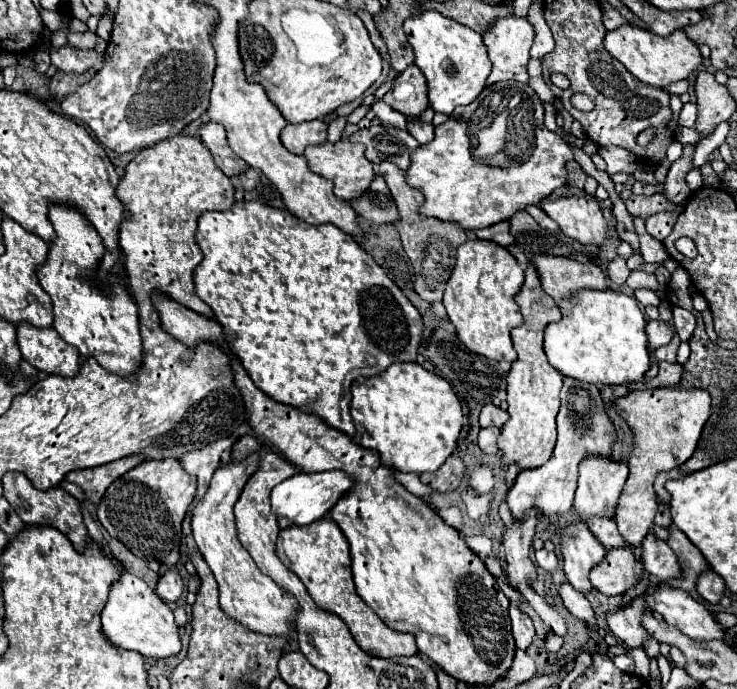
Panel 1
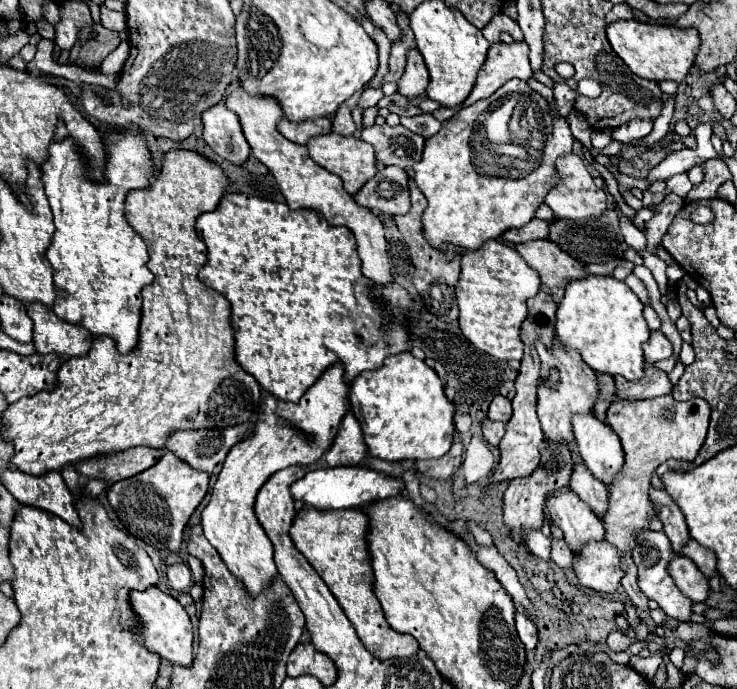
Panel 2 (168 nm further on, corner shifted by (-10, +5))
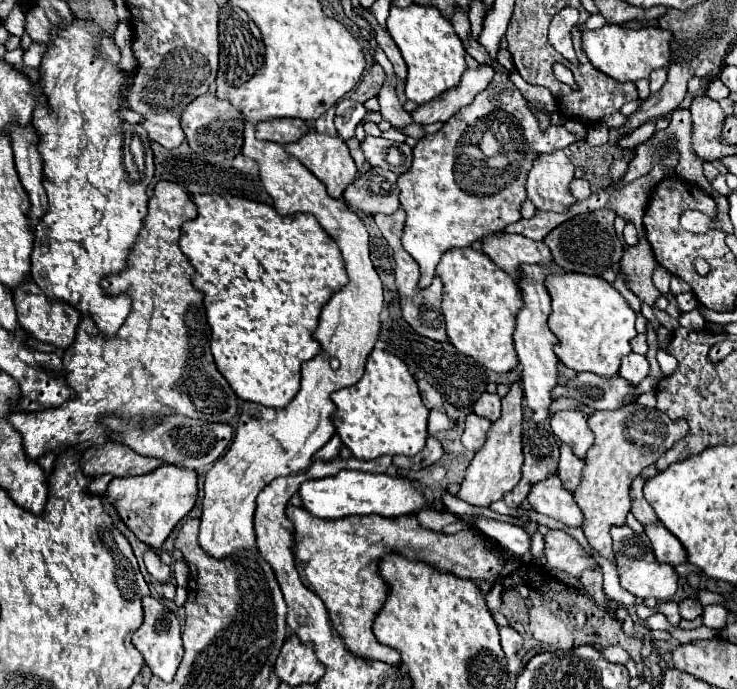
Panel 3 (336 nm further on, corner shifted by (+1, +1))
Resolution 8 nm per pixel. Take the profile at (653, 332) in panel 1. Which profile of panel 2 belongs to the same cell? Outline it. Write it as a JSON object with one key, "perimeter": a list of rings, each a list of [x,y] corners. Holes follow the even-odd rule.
{"perimeter":[[[652,332],[650,340],[644,344],[644,360],[646,364],[654,364],[658,360],[666,360],[672,356],[672,344],[662,332]]]}

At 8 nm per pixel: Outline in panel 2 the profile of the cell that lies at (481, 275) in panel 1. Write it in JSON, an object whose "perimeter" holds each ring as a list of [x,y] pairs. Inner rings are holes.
{"perimeter":[[[500,240],[484,242],[474,252],[460,258],[462,272],[456,284],[456,300],[460,306],[460,330],[470,344],[498,360],[522,360],[524,344],[520,340],[520,324],[528,316],[526,300],[540,290],[540,276],[524,262],[524,258]]]}

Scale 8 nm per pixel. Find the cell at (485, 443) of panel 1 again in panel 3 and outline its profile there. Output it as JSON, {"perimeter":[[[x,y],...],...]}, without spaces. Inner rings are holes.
{"perimeter":[[[473,412],[467,416],[467,422],[465,422],[465,432],[461,436],[461,442],[467,450],[479,450],[485,440],[487,440],[487,432],[491,428],[491,422],[485,420],[485,418],[479,418],[475,416]]]}

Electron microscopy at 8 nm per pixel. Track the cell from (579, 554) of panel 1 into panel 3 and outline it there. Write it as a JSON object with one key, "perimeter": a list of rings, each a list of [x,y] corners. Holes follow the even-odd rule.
{"perimeter":[[[549,476],[549,480],[533,484],[527,500],[533,510],[559,520],[565,526],[583,526],[583,512],[577,508],[573,494],[563,488],[559,476]]]}

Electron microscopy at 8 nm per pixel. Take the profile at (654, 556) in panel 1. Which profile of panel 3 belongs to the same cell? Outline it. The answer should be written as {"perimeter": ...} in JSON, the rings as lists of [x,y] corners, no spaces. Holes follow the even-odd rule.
{"perimeter":[[[683,598],[679,602],[679,610],[681,610],[681,616],[687,618],[687,620],[695,620],[701,612],[703,612],[703,606],[699,600],[695,598]]]}

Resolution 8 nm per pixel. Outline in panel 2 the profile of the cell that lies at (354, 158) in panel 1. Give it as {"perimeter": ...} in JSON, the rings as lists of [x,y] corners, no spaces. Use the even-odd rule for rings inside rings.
{"perimeter":[[[330,132],[330,134],[324,134],[324,136],[314,136],[312,140],[308,140],[306,148],[308,148],[308,152],[310,152],[310,158],[312,158],[318,166],[322,166],[322,168],[326,168],[328,172],[332,172],[332,174],[336,174],[336,176],[342,178],[344,190],[346,190],[348,194],[352,194],[352,196],[364,186],[366,180],[370,180],[370,178],[376,174],[374,148],[372,148],[368,142],[364,142],[364,140],[356,138],[356,136],[342,136],[342,134]]]}

